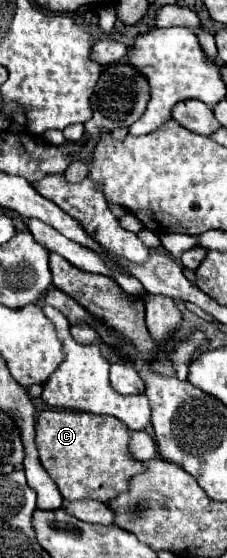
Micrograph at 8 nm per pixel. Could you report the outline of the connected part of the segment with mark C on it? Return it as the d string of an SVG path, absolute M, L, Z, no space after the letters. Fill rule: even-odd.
M43 411L37 419L37 449L39 459L49 477L59 487L63 499L97 499L111 501L123 493L123 485L129 483L133 475L145 471L141 461L129 455L129 435L131 431L109 415L89 415L79 411Z

